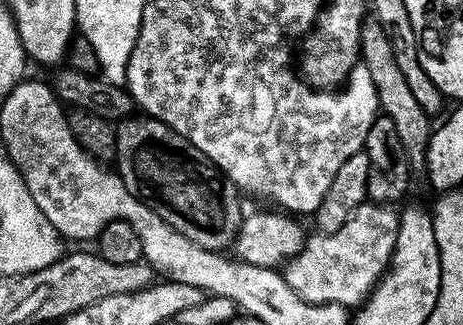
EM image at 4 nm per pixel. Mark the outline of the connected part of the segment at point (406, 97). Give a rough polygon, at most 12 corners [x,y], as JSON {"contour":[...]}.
{"contour":[[373,17],[358,58],[393,121],[412,176],[426,176],[432,116],[421,109]]}

